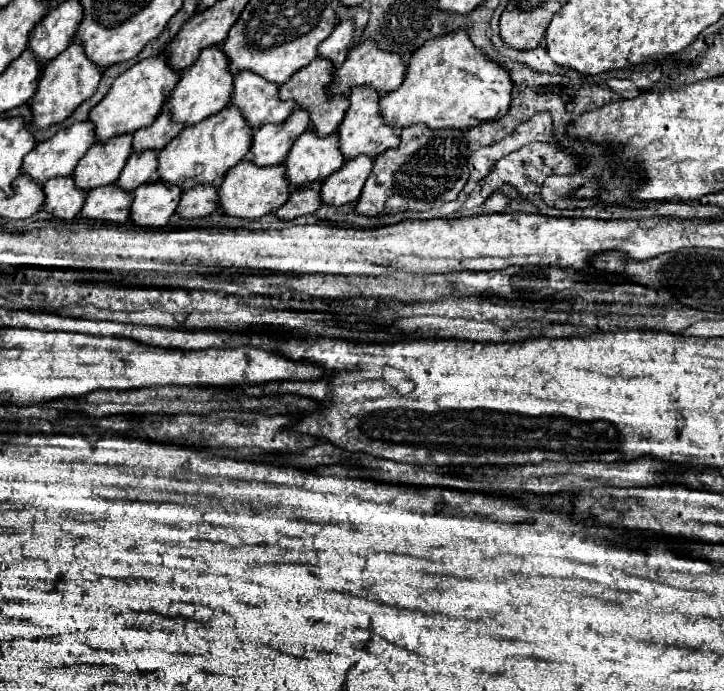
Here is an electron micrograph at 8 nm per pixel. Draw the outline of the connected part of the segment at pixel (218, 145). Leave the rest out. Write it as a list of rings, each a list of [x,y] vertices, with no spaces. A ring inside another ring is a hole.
[[[227,106],[215,116],[183,128],[183,132],[157,154],[157,176],[161,182],[175,184],[181,190],[189,190],[199,184],[219,184],[229,168],[247,158],[249,148],[251,128],[247,128],[247,122],[235,106]]]

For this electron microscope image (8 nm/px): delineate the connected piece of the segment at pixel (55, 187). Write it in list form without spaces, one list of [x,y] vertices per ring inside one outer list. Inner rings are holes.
[[[71,176],[47,180],[47,184],[43,184],[43,192],[45,192],[43,210],[61,220],[73,220],[79,214],[87,196],[83,190],[75,188]]]

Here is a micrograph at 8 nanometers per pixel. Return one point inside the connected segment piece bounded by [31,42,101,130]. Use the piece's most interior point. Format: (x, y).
(67, 80)

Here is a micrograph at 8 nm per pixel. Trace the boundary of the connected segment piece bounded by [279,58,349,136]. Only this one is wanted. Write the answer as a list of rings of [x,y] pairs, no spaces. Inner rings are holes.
[[[315,58],[309,66],[301,68],[299,72],[295,72],[291,76],[289,82],[279,86],[279,98],[281,100],[295,100],[299,104],[299,108],[309,112],[311,118],[311,128],[317,136],[329,136],[333,132],[337,132],[343,116],[345,116],[345,108],[349,106],[349,100],[345,96],[329,96],[327,86],[331,82],[331,64],[327,60]]]

